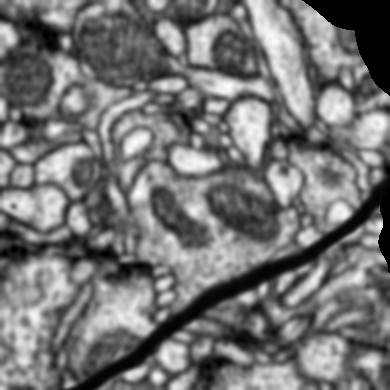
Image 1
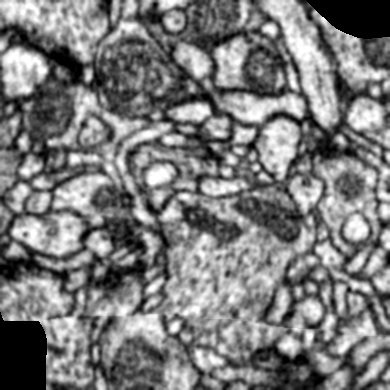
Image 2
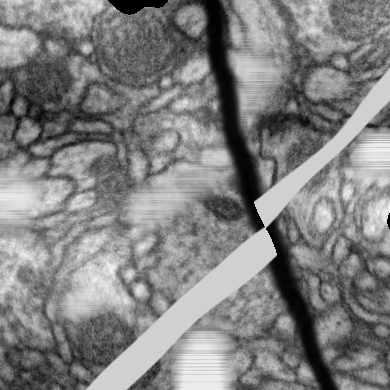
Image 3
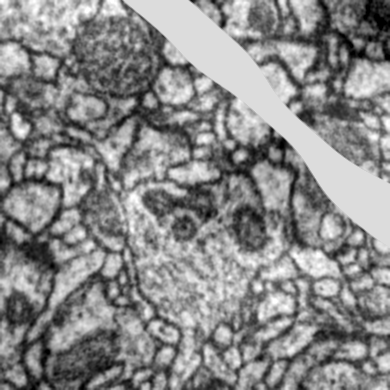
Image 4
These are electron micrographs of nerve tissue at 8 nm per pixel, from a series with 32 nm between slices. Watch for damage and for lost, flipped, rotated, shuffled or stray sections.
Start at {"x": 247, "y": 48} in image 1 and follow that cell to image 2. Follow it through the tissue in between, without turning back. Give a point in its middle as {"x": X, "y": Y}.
{"x": 251, "y": 61}

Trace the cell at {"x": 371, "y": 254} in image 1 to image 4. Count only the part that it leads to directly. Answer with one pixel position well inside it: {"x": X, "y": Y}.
{"x": 386, "y": 300}

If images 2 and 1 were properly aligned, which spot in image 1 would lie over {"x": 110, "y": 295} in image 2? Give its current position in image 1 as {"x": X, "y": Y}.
{"x": 120, "y": 288}

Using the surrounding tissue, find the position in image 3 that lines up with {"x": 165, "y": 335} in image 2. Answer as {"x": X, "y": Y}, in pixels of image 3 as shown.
{"x": 132, "y": 303}

